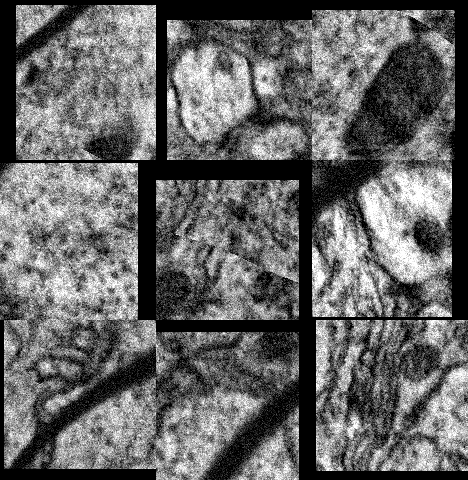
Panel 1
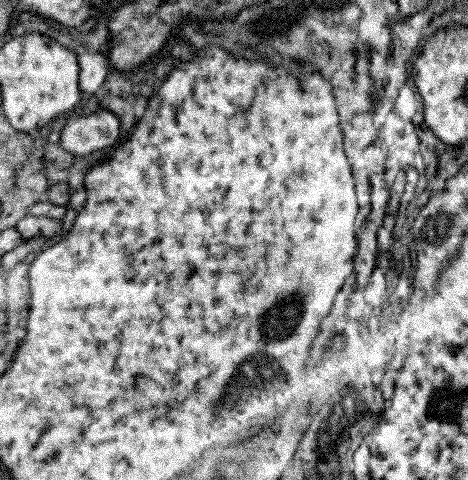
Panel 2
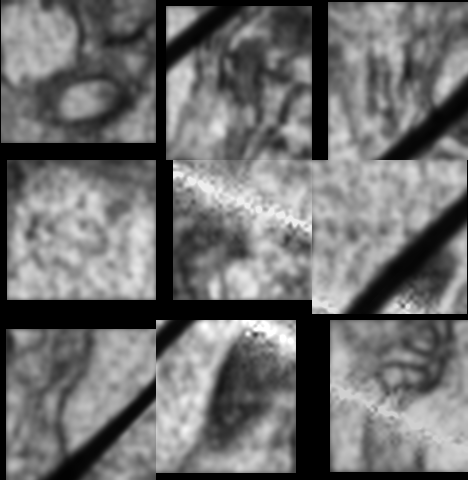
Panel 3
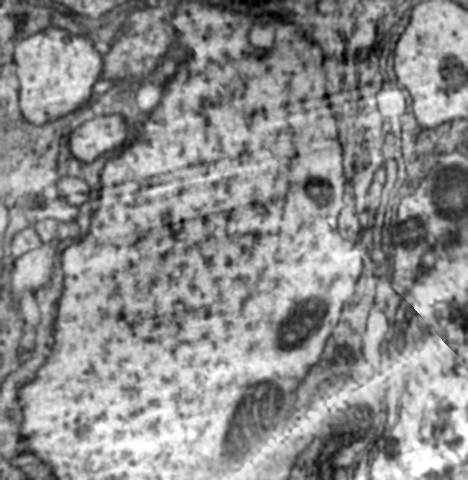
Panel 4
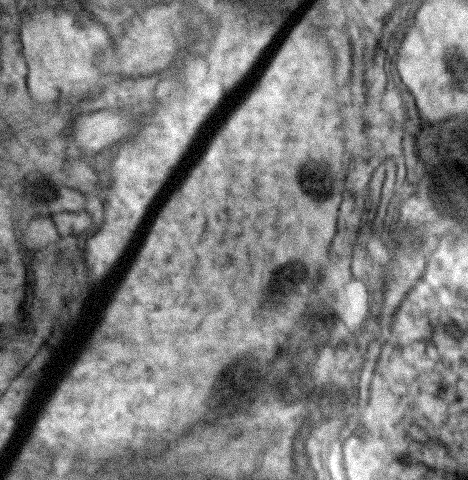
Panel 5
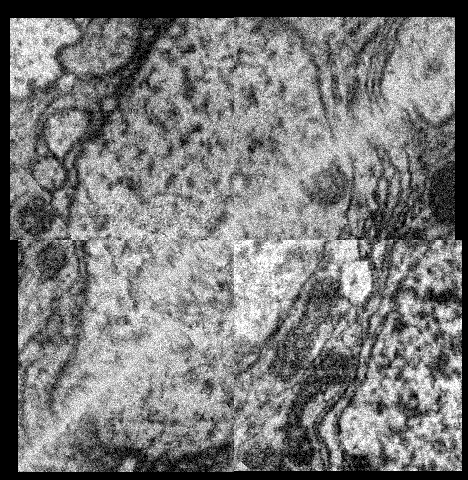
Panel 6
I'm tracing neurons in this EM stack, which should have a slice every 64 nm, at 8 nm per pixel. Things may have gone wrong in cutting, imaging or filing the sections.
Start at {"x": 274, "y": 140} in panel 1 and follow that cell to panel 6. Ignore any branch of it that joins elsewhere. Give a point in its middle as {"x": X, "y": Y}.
{"x": 60, "y": 133}

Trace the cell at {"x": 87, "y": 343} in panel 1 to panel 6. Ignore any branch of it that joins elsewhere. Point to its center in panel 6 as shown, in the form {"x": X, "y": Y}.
{"x": 50, "y": 173}

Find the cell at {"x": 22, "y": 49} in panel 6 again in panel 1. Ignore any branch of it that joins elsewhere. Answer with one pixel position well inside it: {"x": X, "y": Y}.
{"x": 216, "y": 87}

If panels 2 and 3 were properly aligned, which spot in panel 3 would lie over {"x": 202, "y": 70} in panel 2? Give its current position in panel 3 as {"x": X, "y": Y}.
{"x": 54, "y": 193}

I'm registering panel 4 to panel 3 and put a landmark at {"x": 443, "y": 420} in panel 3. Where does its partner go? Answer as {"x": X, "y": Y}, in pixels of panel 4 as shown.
{"x": 96, "y": 267}

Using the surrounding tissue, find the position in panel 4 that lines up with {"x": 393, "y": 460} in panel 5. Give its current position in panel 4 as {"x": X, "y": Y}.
{"x": 421, "y": 476}

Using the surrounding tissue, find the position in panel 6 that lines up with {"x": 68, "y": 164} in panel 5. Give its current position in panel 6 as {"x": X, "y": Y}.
{"x": 41, "y": 165}

